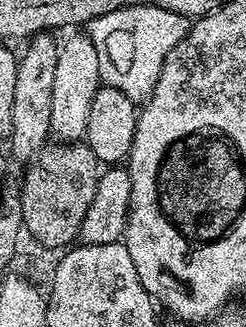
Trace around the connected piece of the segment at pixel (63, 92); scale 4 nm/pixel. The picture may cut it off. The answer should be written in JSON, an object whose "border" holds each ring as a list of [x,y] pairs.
{"border":[[[90,35],[73,36],[68,42],[62,41],[58,52],[56,77],[53,78],[53,102],[50,103],[51,133],[56,139],[75,142],[86,135],[89,109],[101,83],[97,48]]]}

